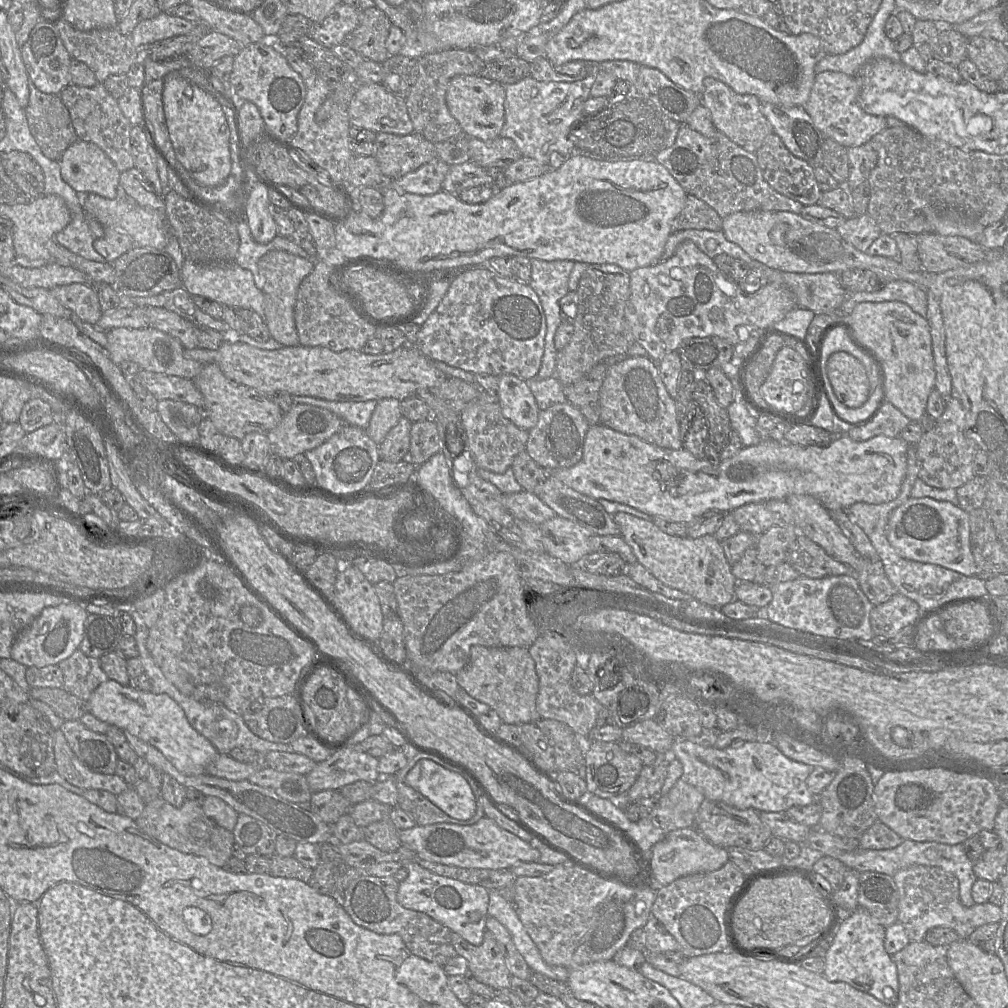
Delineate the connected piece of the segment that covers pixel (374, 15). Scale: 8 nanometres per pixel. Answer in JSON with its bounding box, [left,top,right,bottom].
[343,7,391,63]

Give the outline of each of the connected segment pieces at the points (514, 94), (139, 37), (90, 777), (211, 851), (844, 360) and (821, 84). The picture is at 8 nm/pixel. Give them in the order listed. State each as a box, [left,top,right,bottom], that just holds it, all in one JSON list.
[[500,65,595,164],[130,11,197,51],[54,729,131,795],[134,797,235,867],[827,351,870,408],[804,71,887,148]]

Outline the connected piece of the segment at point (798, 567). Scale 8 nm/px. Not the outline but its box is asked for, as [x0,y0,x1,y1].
[786,533,854,578]

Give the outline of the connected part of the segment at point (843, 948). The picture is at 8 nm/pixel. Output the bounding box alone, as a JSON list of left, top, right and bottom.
[823,906,899,1006]

